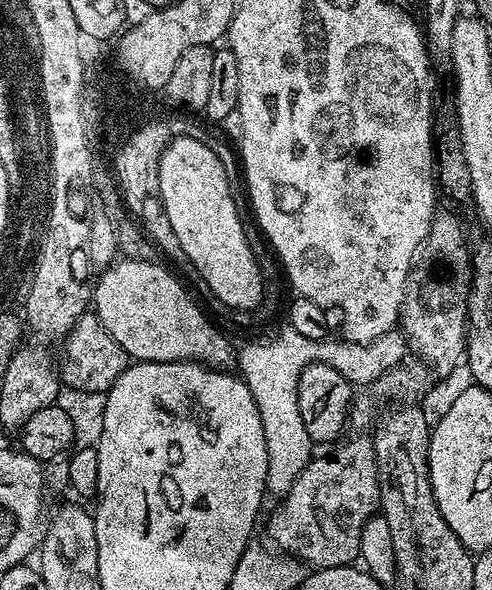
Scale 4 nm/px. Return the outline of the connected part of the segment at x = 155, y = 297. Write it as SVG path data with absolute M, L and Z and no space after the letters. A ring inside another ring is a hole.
M118 259L116 262L108 265L104 269L105 272L97 280L97 289L92 289L91 292L91 304L95 309L95 315L99 318L99 322L107 330L107 334L111 334L111 338L115 338L115 342L119 342L119 346L125 351L125 355L132 358L137 362L159 362L160 364L176 364L178 362L196 362L204 364L211 368L218 370L229 370L234 367L235 364L235 348L229 345L229 340L208 320L207 317L201 313L201 308L195 301L189 297L189 292L164 268L163 265L157 264L152 259L130 260L130 259Z

